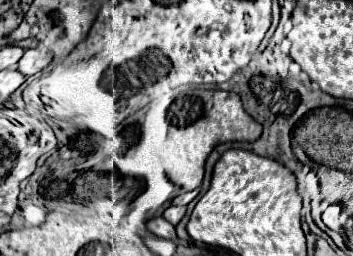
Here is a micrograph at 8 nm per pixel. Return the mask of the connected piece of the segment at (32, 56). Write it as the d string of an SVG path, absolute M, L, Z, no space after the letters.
M29 48L25 50L23 58L19 60L17 68L25 74L25 76L33 76L37 72L41 72L43 68L47 68L53 60L53 54L51 52L39 52L37 48Z

